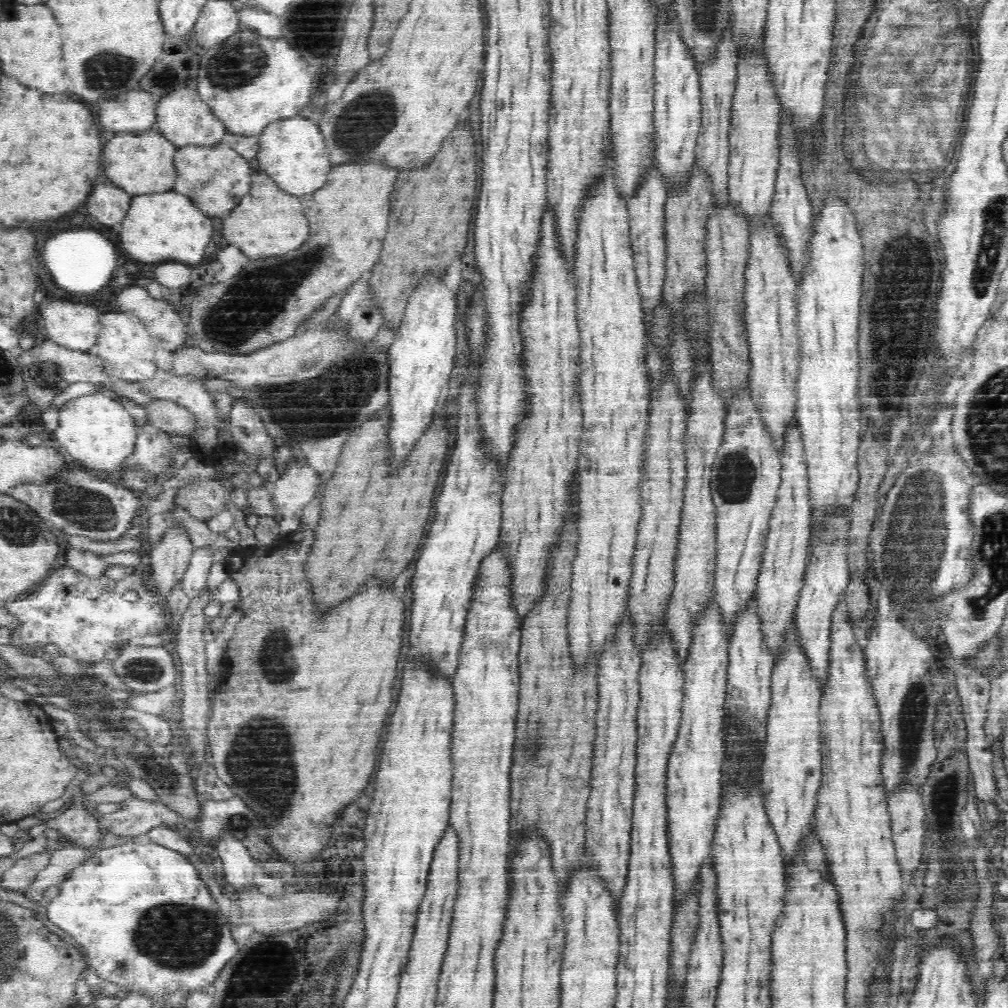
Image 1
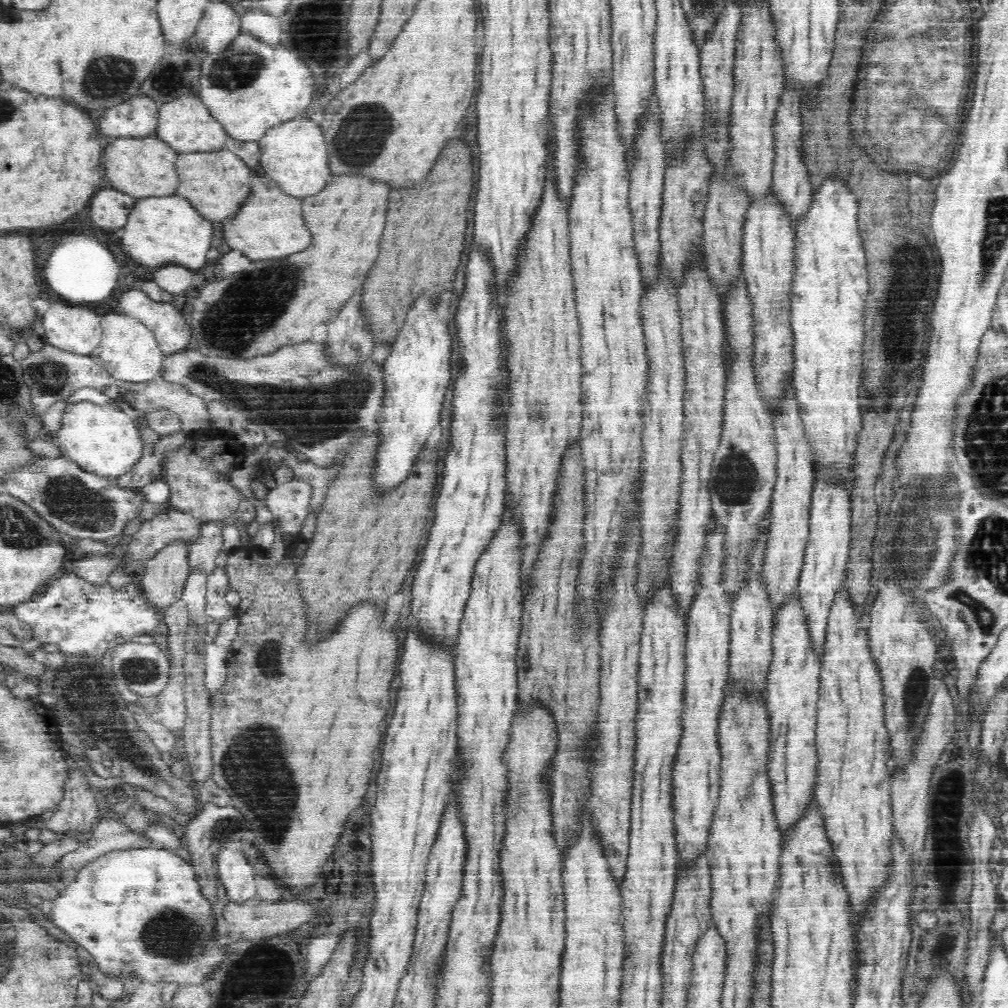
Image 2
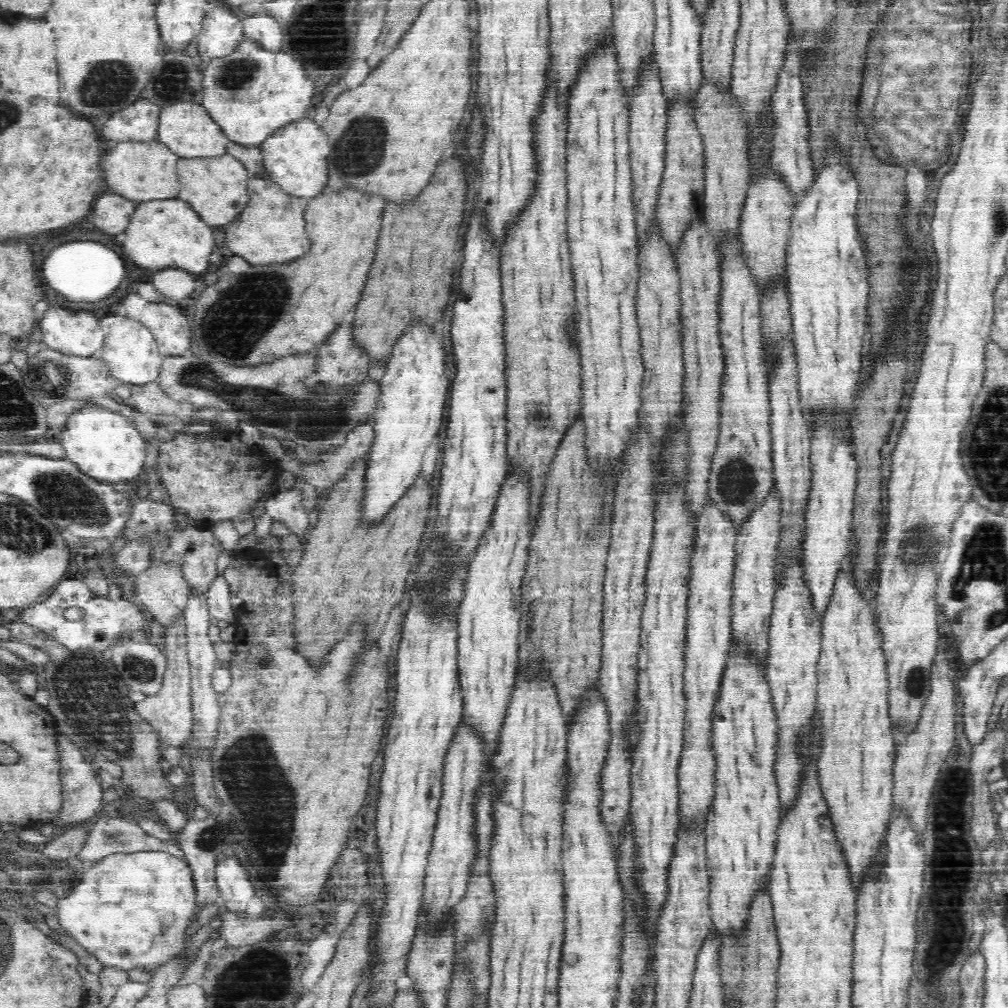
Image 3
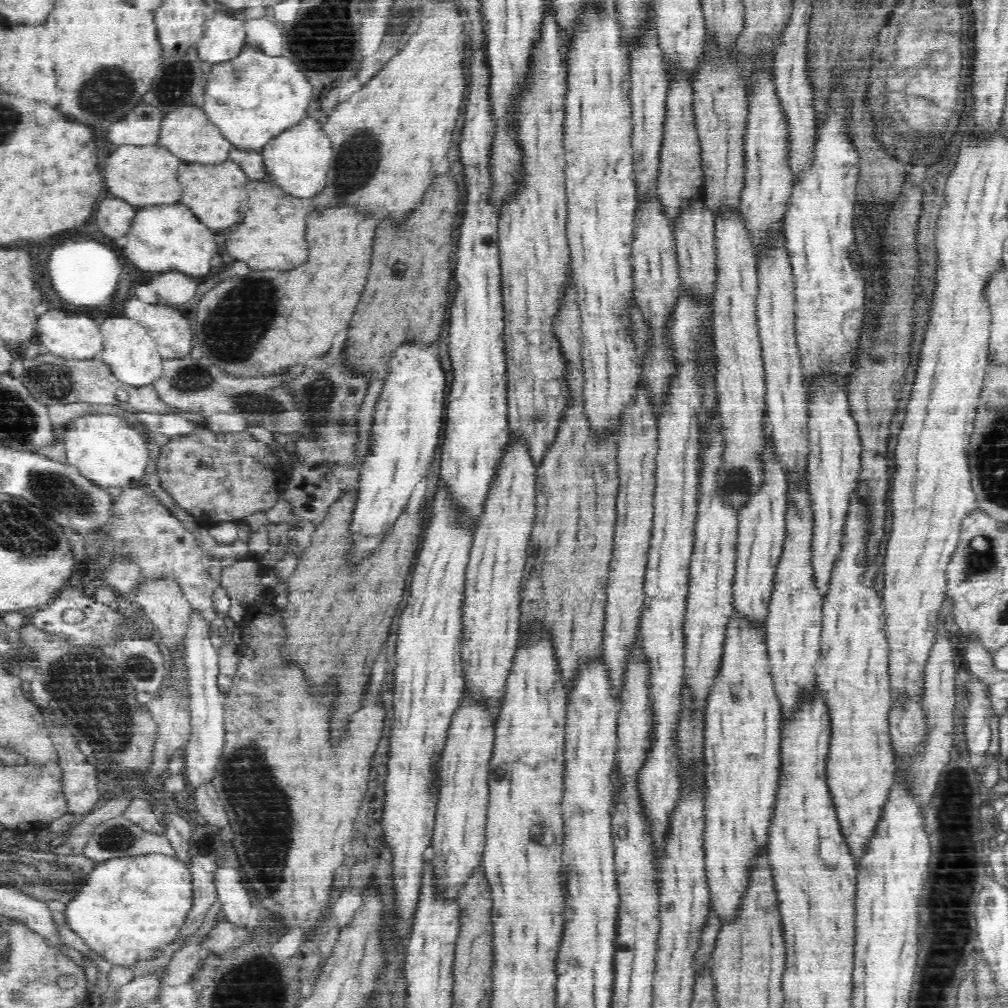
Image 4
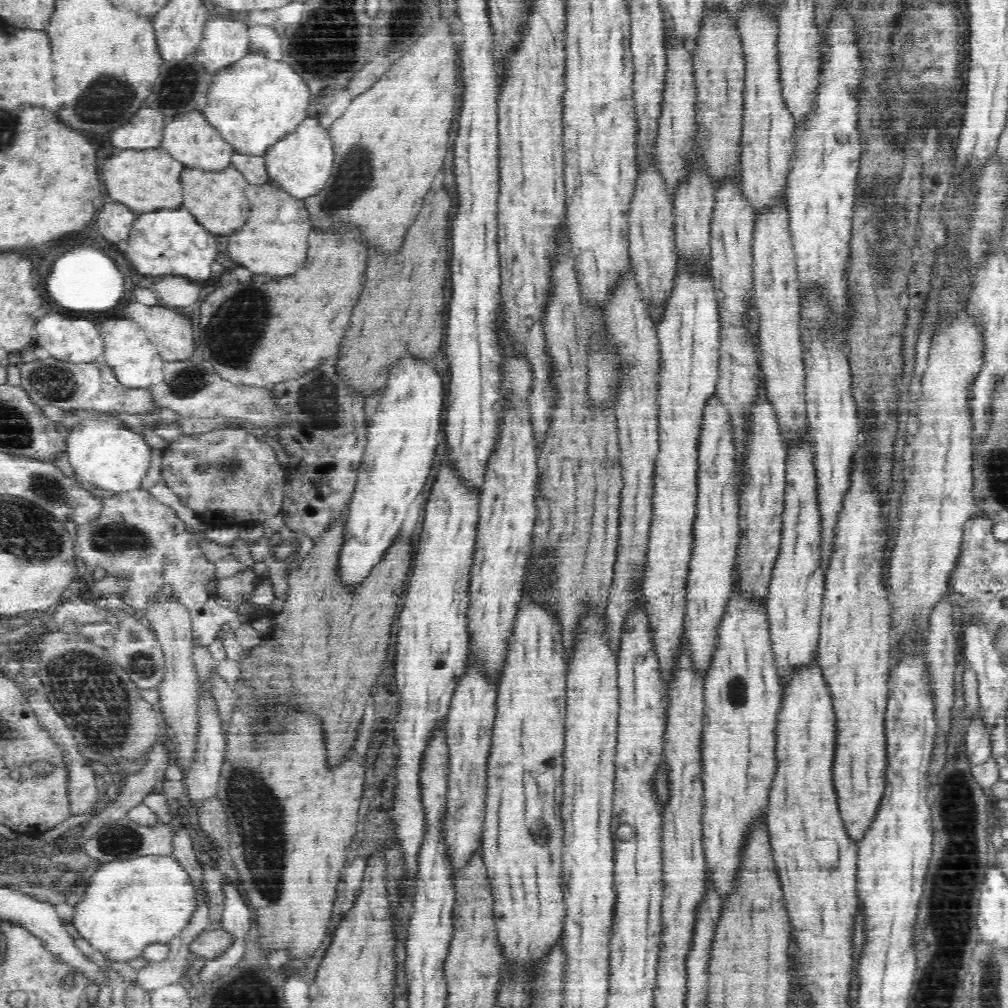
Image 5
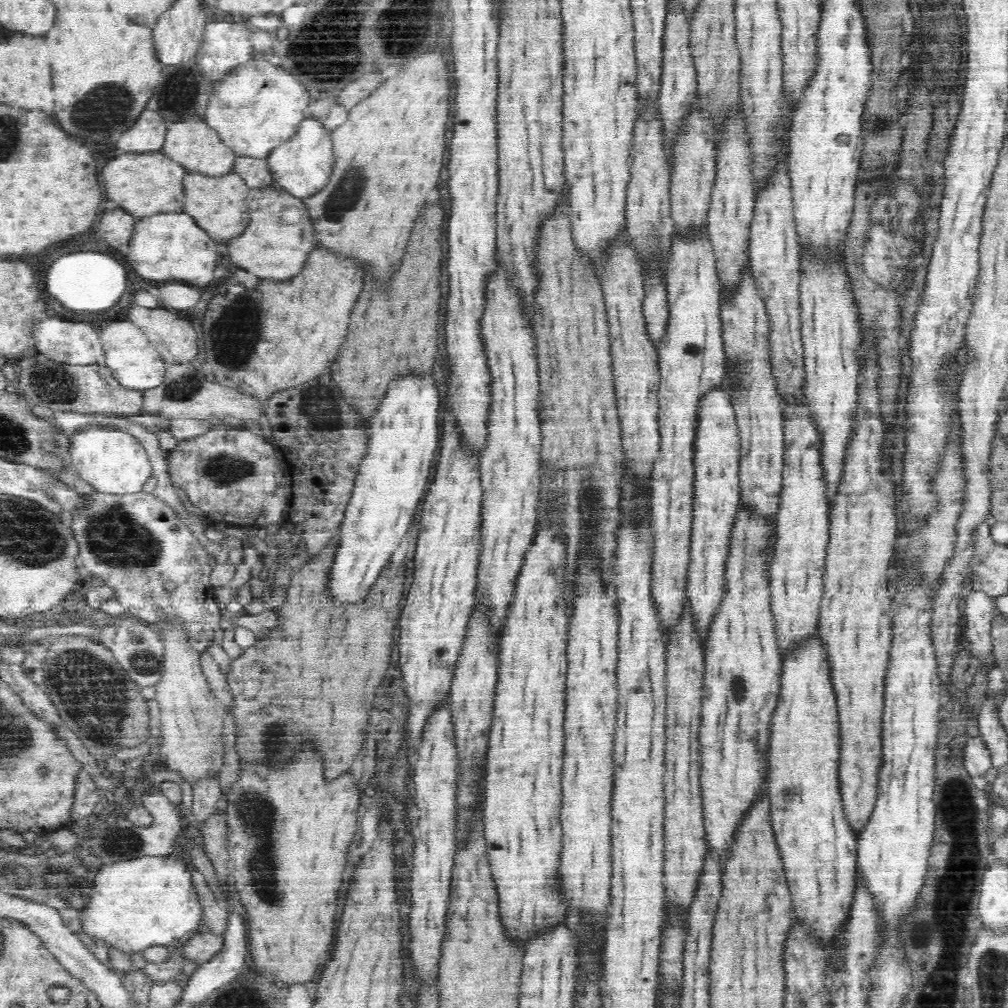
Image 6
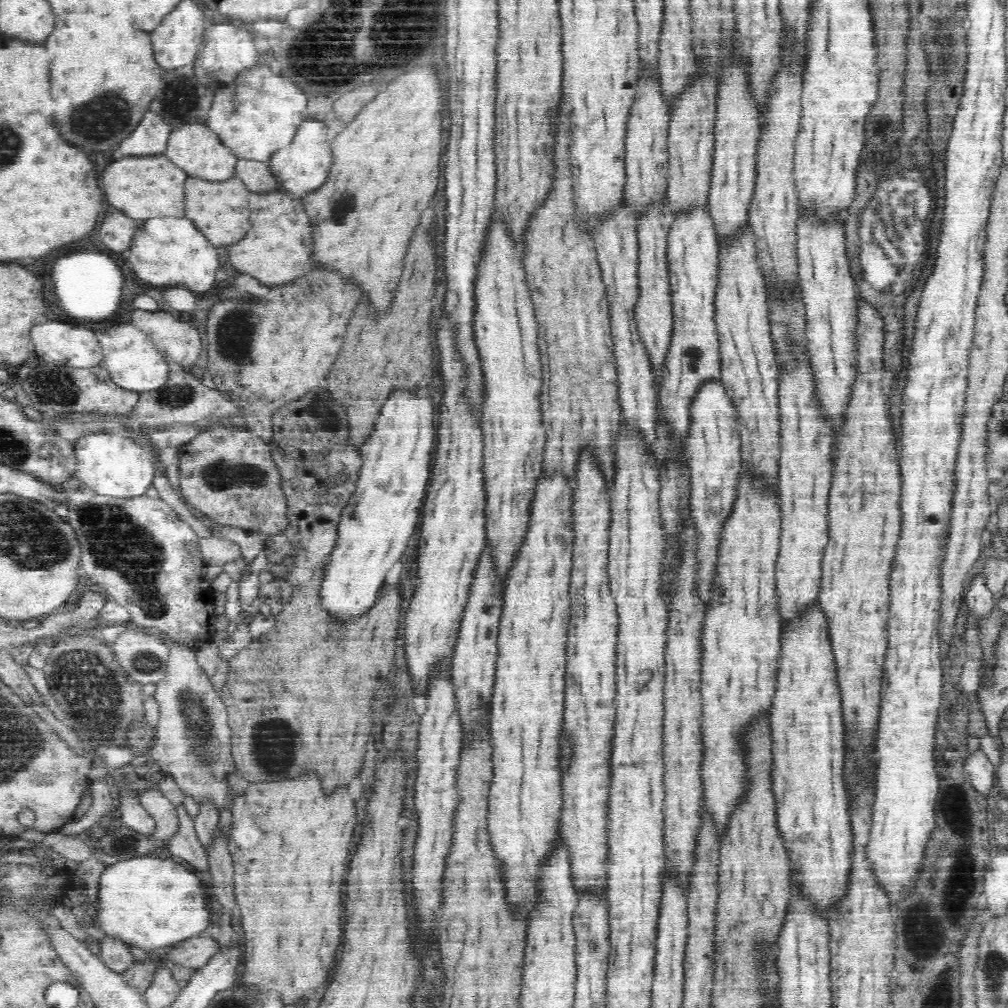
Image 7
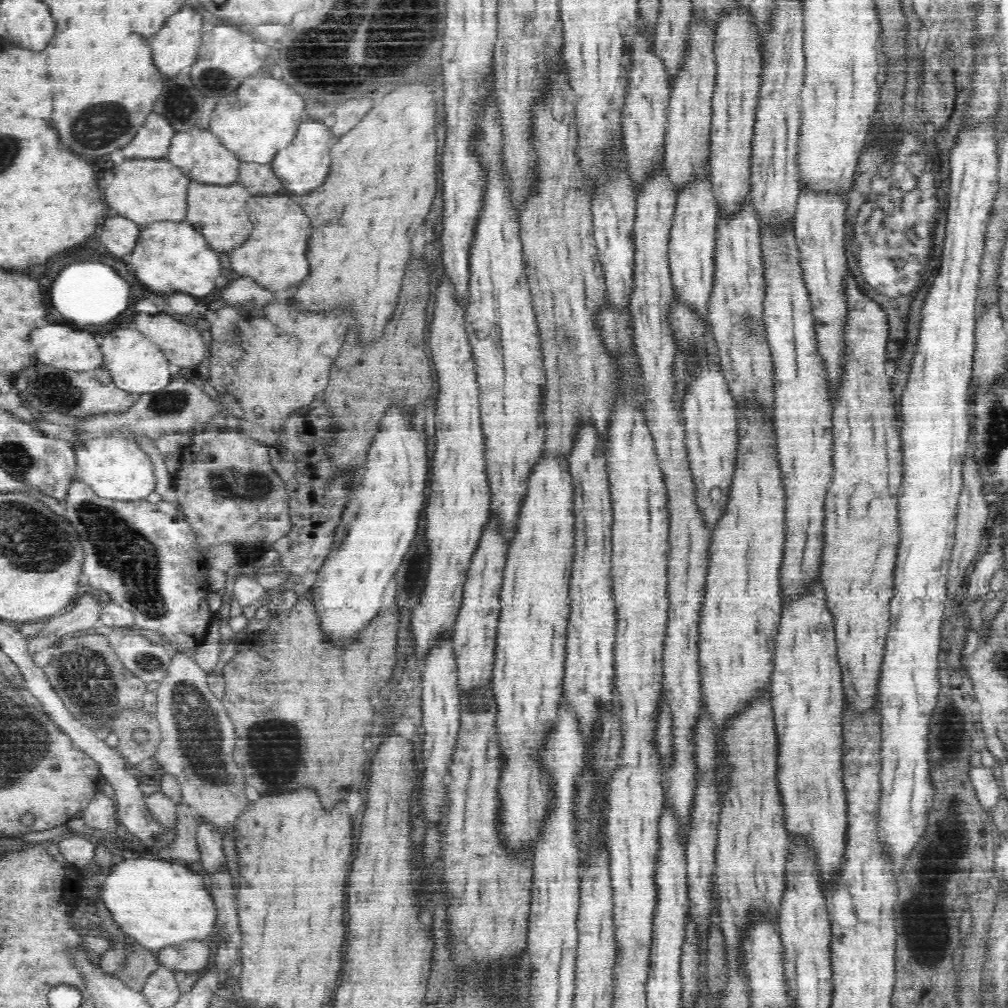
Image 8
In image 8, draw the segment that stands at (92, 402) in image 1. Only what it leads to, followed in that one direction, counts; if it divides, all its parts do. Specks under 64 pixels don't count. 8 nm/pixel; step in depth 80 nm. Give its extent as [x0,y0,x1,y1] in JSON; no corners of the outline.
[74,436,155,500]

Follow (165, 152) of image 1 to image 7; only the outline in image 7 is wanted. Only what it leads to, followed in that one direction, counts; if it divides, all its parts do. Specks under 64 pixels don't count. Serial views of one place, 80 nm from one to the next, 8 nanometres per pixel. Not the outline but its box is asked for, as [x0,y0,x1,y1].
[102,153,189,218]

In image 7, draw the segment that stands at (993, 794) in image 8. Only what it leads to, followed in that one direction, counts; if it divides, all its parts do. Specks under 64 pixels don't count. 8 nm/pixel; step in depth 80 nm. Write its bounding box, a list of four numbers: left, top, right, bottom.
[964,748,996,797]

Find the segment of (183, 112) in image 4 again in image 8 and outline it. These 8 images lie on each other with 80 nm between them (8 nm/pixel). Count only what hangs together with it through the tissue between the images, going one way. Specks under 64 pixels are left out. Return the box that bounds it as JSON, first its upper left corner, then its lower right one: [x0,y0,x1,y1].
[166,126,241,184]

